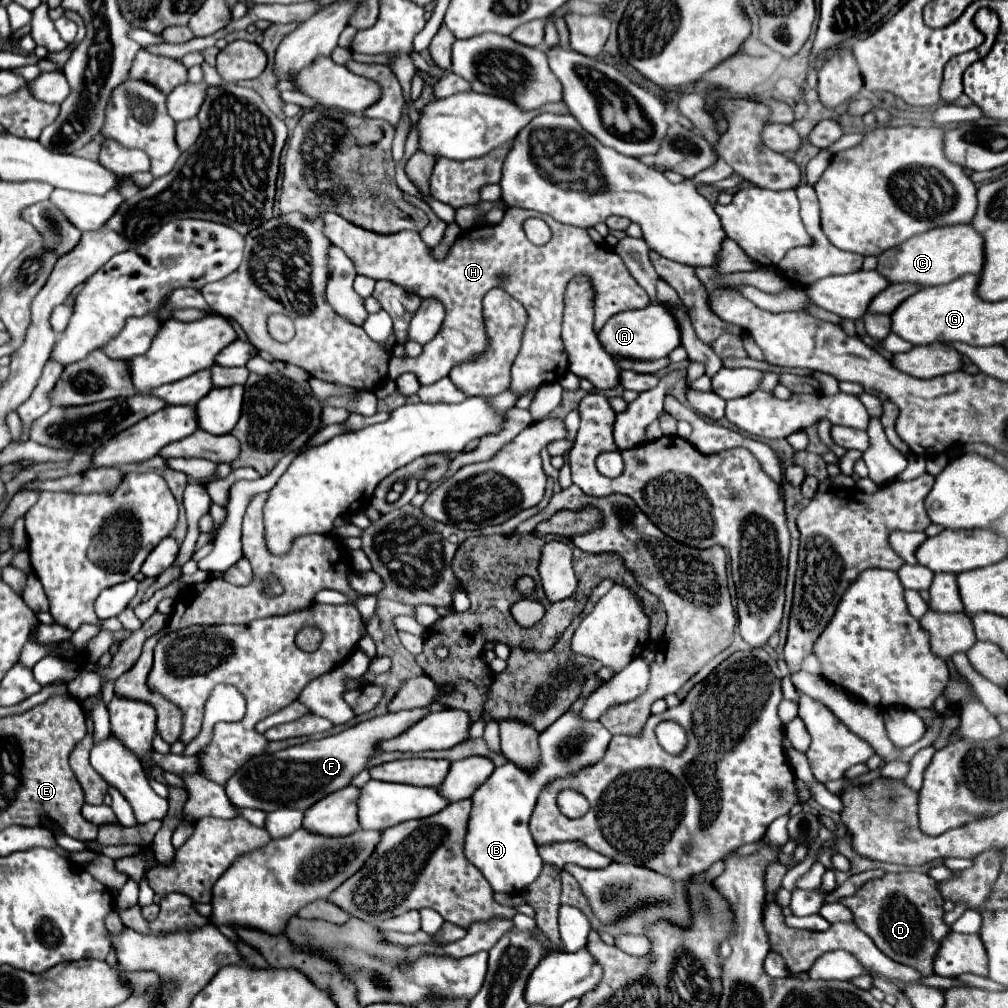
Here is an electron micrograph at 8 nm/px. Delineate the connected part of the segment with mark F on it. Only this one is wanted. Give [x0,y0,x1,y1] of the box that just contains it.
[225,708,427,812]

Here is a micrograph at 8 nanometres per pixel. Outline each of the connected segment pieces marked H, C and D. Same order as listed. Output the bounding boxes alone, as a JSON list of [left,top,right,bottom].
[[325,208,649,398],[877,224,983,288],[841,872,949,976]]

